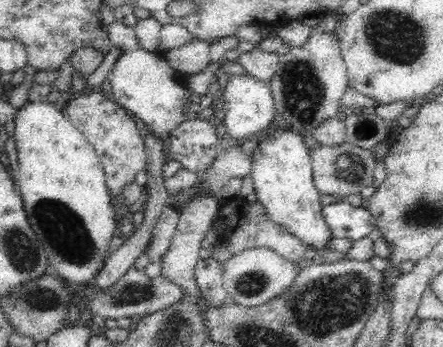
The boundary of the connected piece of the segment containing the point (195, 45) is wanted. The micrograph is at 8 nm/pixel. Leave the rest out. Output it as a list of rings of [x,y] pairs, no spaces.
[[[192,38],[183,46],[168,50],[164,53],[168,65],[177,73],[186,76],[198,75],[210,64],[210,44],[200,38]]]

